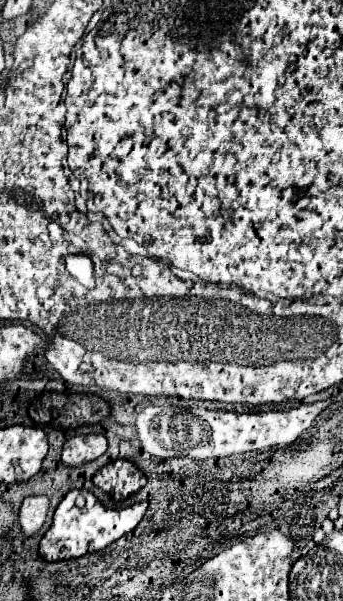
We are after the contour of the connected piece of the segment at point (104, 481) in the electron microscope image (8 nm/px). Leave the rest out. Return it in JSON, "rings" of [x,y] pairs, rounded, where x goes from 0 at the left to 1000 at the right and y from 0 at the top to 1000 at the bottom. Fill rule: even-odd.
{"rings":[[[341,765],[294,779],[271,792],[271,805],[289,809],[329,832],[364,832],[423,809],[423,792],[376,765]]]}

